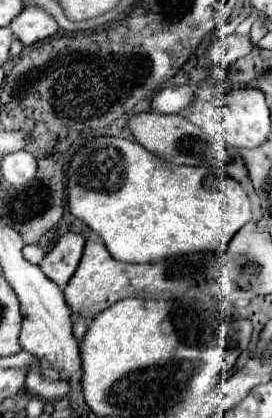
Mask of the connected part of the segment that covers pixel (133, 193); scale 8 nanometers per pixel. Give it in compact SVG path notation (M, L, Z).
M102 135L102 137L96 137L96 139L90 139L88 143L84 143L74 155L72 155L72 161L68 165L68 211L78 217L80 221L84 221L92 231L96 231L104 245L108 247L110 255L118 261L128 261L128 263L150 263L150 261L156 261L156 259L166 259L166 257L172 257L172 255L184 255L184 253L192 253L192 251L218 251L218 253L224 253L230 239L232 239L232 233L236 233L244 223L248 223L248 219L252 219L252 203L250 203L250 197L248 193L242 189L242 185L228 177L228 175L212 175L206 167L188 167L188 165L180 165L178 169L168 169L164 165L162 159L158 159L156 155L152 155L150 151L146 151L142 145L138 145L136 141L130 141L130 139L122 139L122 137L108 137L108 135Z

